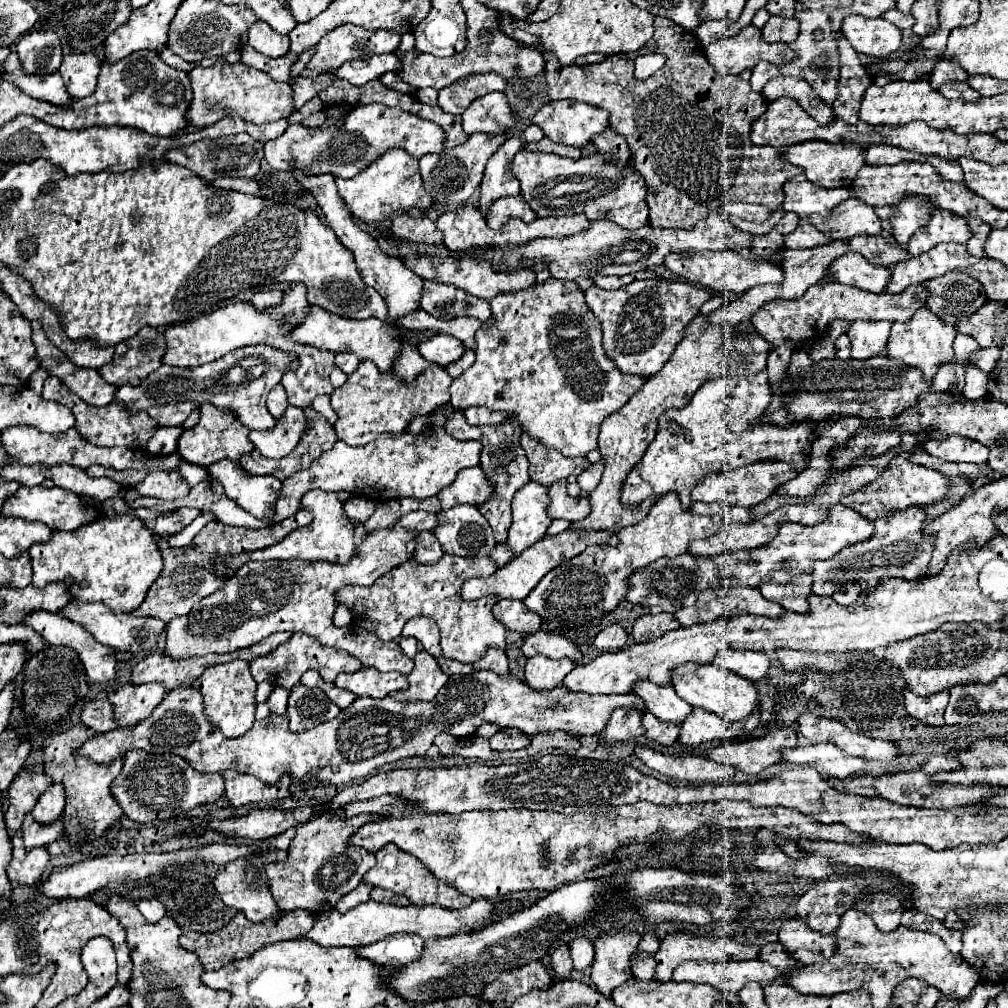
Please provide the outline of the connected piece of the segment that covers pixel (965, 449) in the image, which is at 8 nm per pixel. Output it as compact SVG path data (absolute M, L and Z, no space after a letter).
M950 435L950 437L940 437L940 439L928 439L924 443L924 451L934 457L940 457L944 461L952 461L952 463L982 465L988 461L990 449L978 441Z

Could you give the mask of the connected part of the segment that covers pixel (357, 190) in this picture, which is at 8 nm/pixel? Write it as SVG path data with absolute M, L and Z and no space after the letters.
M402 149L386 151L376 163L368 165L362 173L350 179L338 179L338 193L348 205L354 219L364 223L384 221L394 211L404 211L410 207L428 209L432 205L430 195L424 191L424 183L418 169L418 159Z

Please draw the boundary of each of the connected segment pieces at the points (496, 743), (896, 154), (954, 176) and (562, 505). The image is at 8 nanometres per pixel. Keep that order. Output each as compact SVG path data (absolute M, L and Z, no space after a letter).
M502 729L494 737L490 737L490 745L496 751L510 751L510 749L522 749L530 743L530 735L522 733L520 729Z
M870 145L864 151L866 165L894 165L904 161L918 161L918 155L914 151L898 151L898 147L886 147L886 145Z
M928 155L928 157L922 159L922 161L928 161L930 165L934 165L936 171L938 171L944 179L950 179L950 181L956 181L956 183L964 183L964 179L962 179L962 169L958 167L956 161L954 161L954 163L942 161L942 159L936 157L936 155Z
M558 481L550 487L550 511L548 515L552 519L568 519L568 521L580 521L586 519L590 513L590 501L586 497L570 497L566 493L566 481Z

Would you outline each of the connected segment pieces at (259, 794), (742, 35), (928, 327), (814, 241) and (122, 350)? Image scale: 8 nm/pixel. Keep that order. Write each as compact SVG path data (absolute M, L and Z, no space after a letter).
M222 771L222 779L226 785L226 797L234 807L260 803L260 801L276 801L288 795L288 787L292 783L290 775L282 775L276 785L266 785L254 775L244 775L238 771Z
M748 25L736 37L708 45L706 59L720 75L738 75L744 69L752 69L762 59L782 65L794 59L794 53L786 43L764 43L762 31Z
M920 307L912 319L904 323L892 323L892 333L888 339L888 357L902 359L902 363L920 369L926 381L932 381L940 361L954 357L952 351L954 337L956 337L954 327L942 323L942 319L938 319L932 311L926 311L926 307Z
M800 219L798 227L784 239L786 249L812 249L826 243L830 243L830 239L826 239L808 219Z
M142 327L138 335L130 337L126 343L116 345L114 359L100 369L106 383L116 387L140 385L152 371L162 365L166 353L164 333L156 327Z

